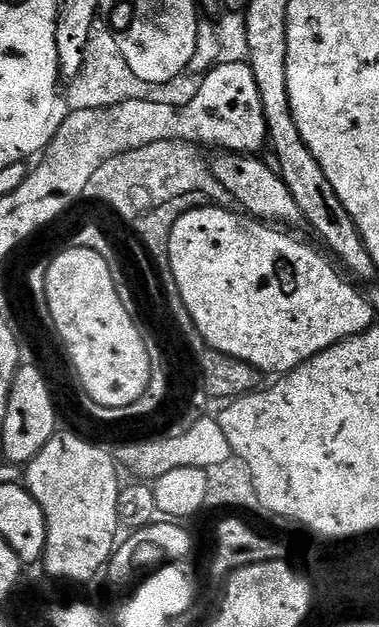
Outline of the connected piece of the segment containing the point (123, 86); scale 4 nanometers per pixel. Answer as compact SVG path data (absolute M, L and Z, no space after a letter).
M98 19L93 24L91 39L87 39L87 55L83 63L83 71L79 71L77 78L68 86L67 100L70 110L106 109L112 105L122 105L128 101L138 100L138 98L151 101L154 97L159 103L180 107L195 99L198 84L198 78L193 75L176 77L165 85L156 86L156 89L154 86L143 83L137 78L135 71L127 67L127 59L123 59L118 34L114 33L104 20Z

